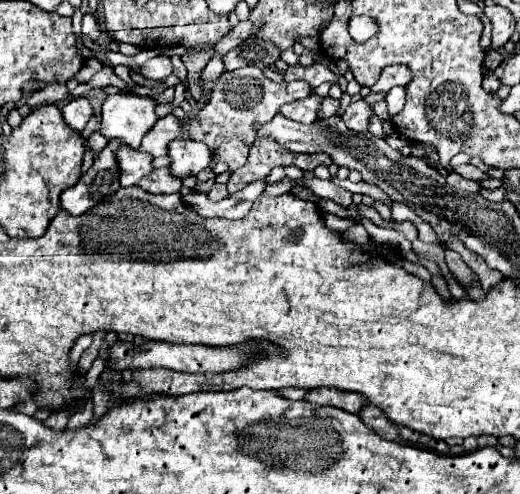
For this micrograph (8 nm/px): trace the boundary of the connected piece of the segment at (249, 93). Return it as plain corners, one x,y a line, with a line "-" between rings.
243,67
231,73
225,71
219,77
219,85
215,85
209,103
197,109
195,117
189,117
183,129
189,139
205,143
215,161
223,161
229,165
229,171
235,171
245,165
249,157
249,147
257,137
257,125
271,121
281,105
303,99
309,95
309,91
311,87
305,81
273,83
259,67

